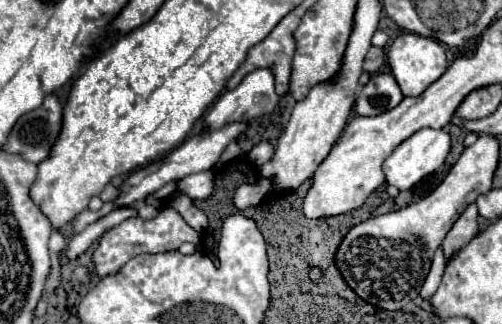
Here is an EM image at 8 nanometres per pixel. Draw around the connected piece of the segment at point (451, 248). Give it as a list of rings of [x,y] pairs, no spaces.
[[[470,203],[466,211],[458,217],[458,221],[452,225],[442,243],[446,259],[450,259],[456,251],[460,251],[476,233],[478,233],[478,207]]]

